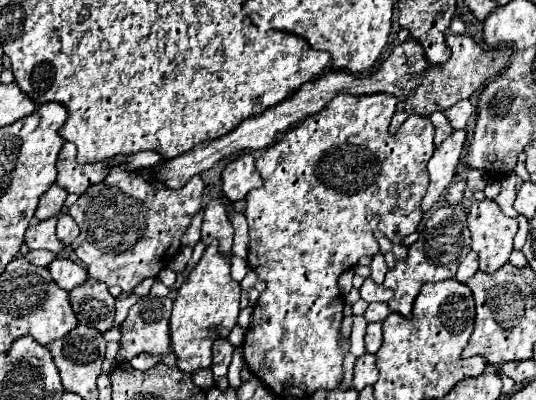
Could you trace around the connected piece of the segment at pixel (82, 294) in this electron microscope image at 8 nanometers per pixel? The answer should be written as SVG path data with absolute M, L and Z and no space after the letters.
M92 279L70 291L70 305L78 323L98 329L100 333L114 327L114 301L108 287Z

